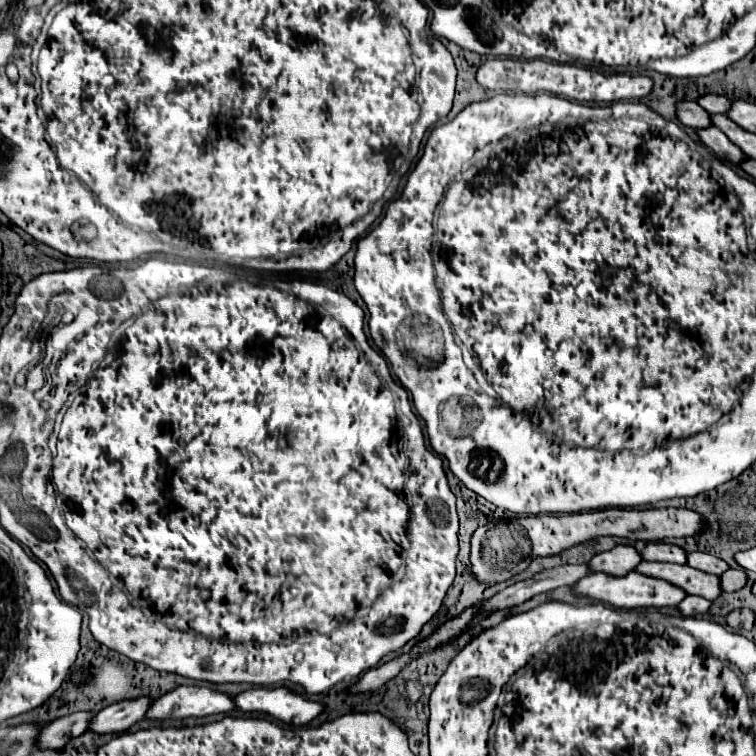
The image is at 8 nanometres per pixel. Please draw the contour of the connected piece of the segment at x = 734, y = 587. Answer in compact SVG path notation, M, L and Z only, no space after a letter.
M729 569L725 575L721 575L721 587L723 591L739 591L747 583L747 573L743 569Z

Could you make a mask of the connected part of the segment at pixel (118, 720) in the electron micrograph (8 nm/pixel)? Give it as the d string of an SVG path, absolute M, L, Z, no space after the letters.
M137 697L109 705L91 719L89 729L95 733L123 733L137 721L145 719L147 707L151 707L151 703L151 697Z

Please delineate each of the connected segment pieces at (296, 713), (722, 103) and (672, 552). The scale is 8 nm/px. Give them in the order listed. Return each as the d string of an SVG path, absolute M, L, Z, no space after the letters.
M261 687L243 691L235 697L235 705L241 711L261 711L293 725L307 725L325 709L323 703L305 699L289 687Z
M709 93L709 95L703 95L699 101L697 101L705 111L709 111L711 115L713 113L723 113L723 115L727 115L727 111L731 109L731 99L727 99L727 97L723 97L723 95L713 95L713 93Z
M653 541L647 543L641 551L641 557L647 561L665 561L665 563L687 563L687 553L679 545Z

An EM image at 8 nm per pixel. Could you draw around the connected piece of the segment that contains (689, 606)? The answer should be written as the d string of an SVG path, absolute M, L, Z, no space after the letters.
M687 595L677 607L685 617L695 617L695 615L703 615L711 609L711 601L703 599L703 597L695 597L695 595Z

